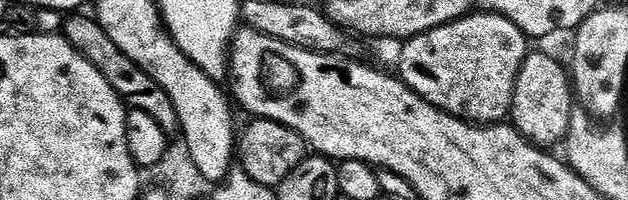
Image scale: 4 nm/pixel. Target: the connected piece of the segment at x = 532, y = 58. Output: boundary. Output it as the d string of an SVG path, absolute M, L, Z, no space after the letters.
M528 52L517 75L515 94L509 114L516 129L528 141L540 146L551 147L554 141L562 142L571 128L573 112L573 86L568 70L555 57L547 53Z

